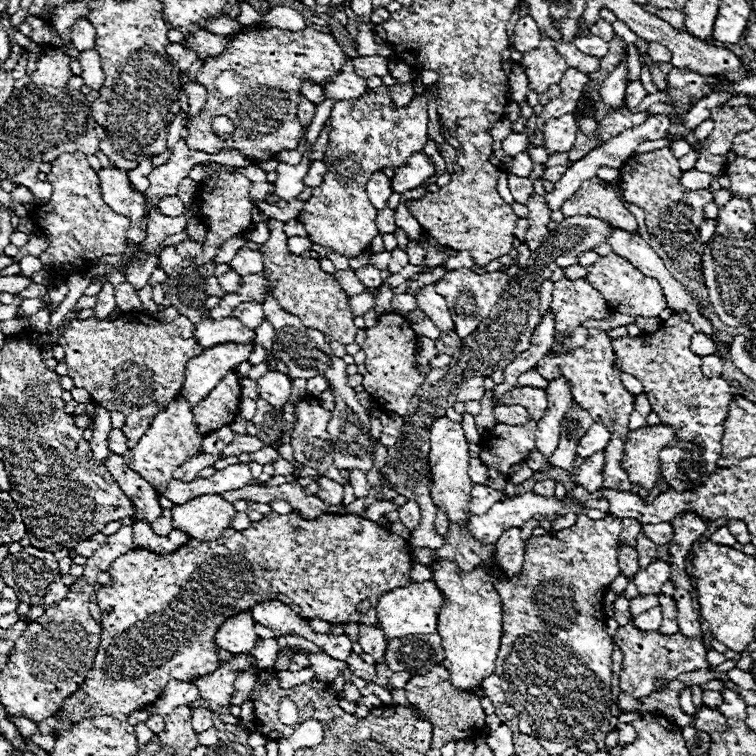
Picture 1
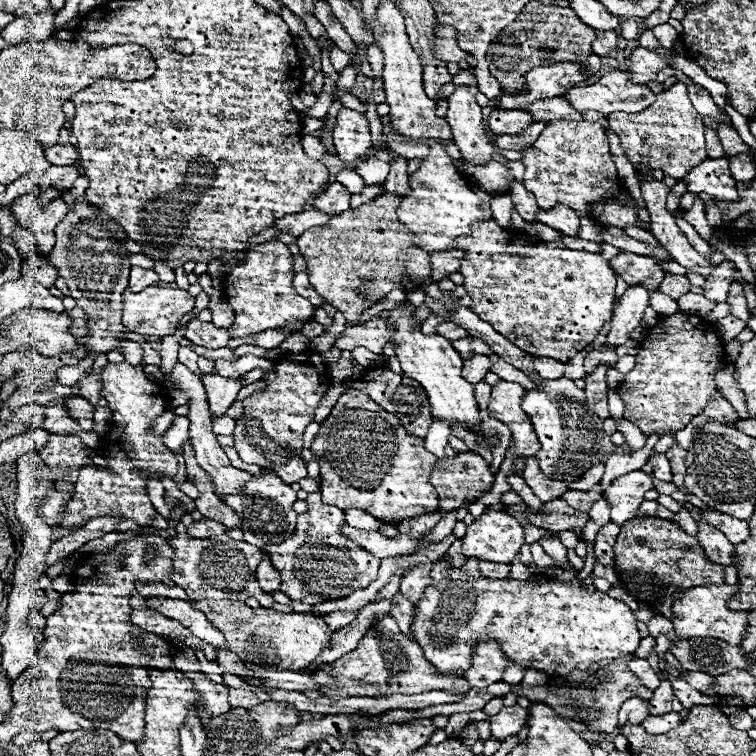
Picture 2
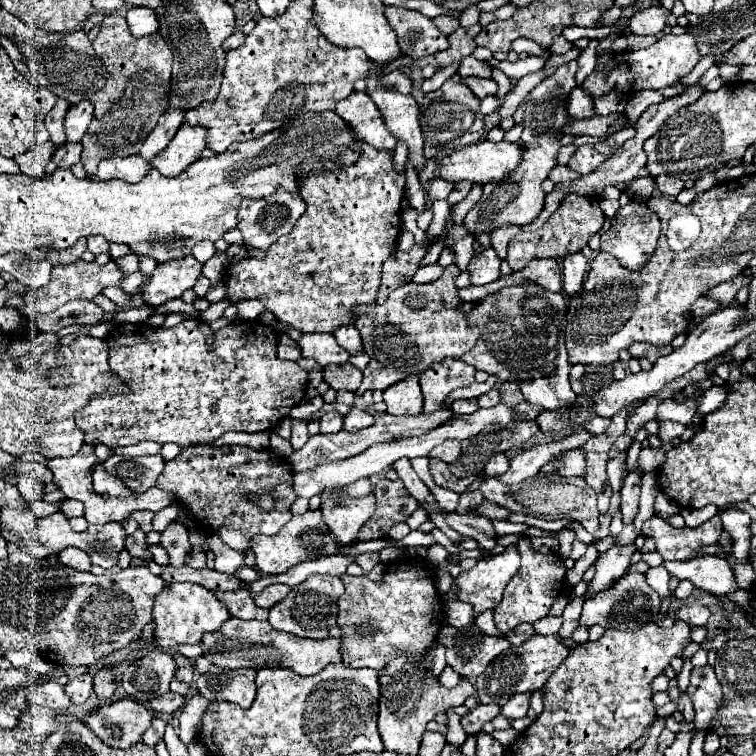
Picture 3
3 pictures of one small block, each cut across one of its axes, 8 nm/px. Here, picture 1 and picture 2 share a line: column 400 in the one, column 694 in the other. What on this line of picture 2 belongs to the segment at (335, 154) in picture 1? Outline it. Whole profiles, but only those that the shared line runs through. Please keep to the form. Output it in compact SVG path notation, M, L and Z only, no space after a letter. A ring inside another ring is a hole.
M676 84L668 92L658 94L656 102L642 112L612 112L608 122L634 166L650 166L652 170L660 168L666 176L682 178L692 166L708 158L704 150L704 122L688 100L684 84Z

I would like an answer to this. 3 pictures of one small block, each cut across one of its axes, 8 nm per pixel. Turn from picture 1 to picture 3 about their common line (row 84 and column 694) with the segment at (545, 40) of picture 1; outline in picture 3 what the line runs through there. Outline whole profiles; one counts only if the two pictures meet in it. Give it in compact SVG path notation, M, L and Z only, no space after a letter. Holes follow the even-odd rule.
M716 514L708 522L704 522L698 528L674 528L668 522L664 522L660 516L652 516L644 522L642 534L648 538L654 538L656 550L664 556L664 560L688 560L688 556L702 548L716 544L722 532L720 516Z

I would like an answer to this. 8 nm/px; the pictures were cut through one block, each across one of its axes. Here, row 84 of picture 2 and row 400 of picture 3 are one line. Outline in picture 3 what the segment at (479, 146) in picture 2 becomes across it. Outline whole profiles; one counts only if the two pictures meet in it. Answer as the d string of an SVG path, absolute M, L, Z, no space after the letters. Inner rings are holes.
M470 398L470 400L456 400L454 404L452 404L452 410L456 412L456 414L472 414L472 412L476 412L480 406L478 406L478 402L476 402L476 398Z

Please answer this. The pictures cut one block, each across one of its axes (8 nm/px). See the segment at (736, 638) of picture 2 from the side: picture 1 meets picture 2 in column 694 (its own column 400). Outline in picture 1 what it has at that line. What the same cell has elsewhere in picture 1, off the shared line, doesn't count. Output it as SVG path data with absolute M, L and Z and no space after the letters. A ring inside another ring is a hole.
M432 580L426 582L410 582L404 588L390 590L380 596L376 604L376 616L378 616L378 628L384 630L386 638L402 638L402 636L418 636L418 634L432 634L436 632L436 614L442 606L442 592Z

